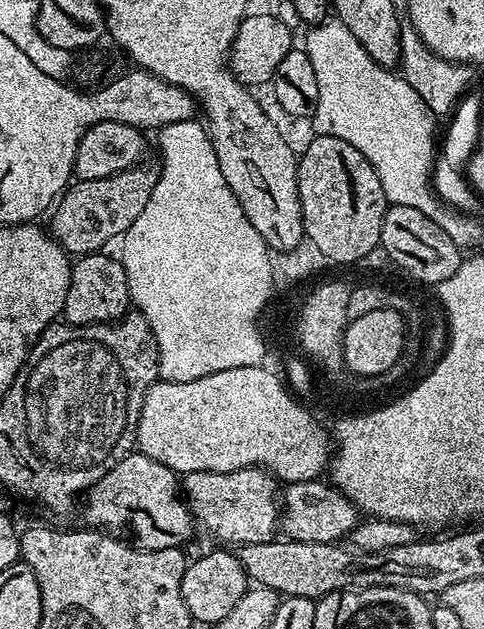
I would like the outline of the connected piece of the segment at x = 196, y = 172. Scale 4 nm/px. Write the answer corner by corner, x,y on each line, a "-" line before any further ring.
189,118
180,120
176,124
168,124
157,131
158,146
162,149
162,162
160,161
160,173
156,180
156,188
152,188
152,196
148,196
148,204
140,211
140,216
132,220
126,233
120,239
122,254
120,261
126,279
128,280
128,292
133,309
148,320
148,328
152,328
152,336
156,340
158,349
158,372
163,382
187,382
208,376
212,372
220,372
228,368
240,368
241,366
261,366
266,354
266,346
262,343
262,334
259,323
253,321
254,314
259,312
259,307
264,307
264,300
269,299
273,288
270,287
269,267
266,256
263,253
262,242
259,242
260,232
252,228
248,216
244,216
244,208
236,200
232,188
228,188
228,180
224,180
224,172
220,172
220,160
216,160
214,145
210,139
207,127
201,121

